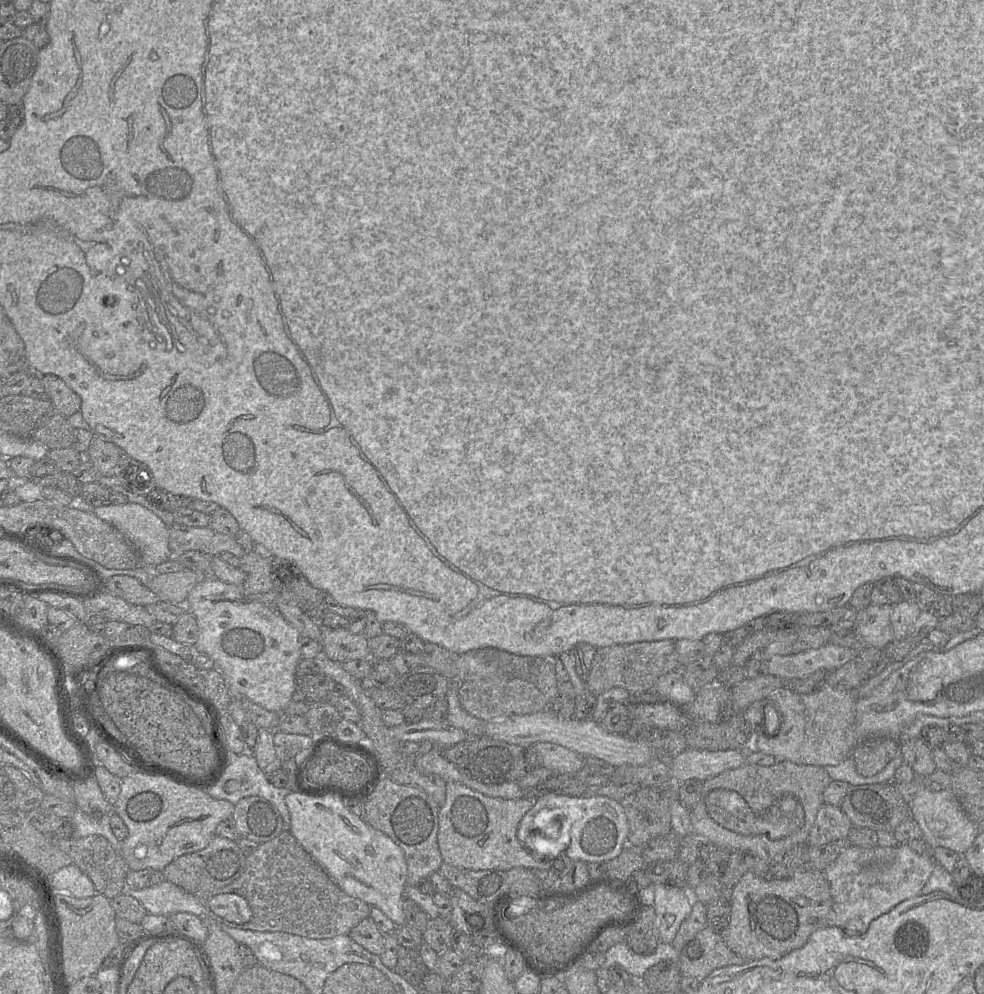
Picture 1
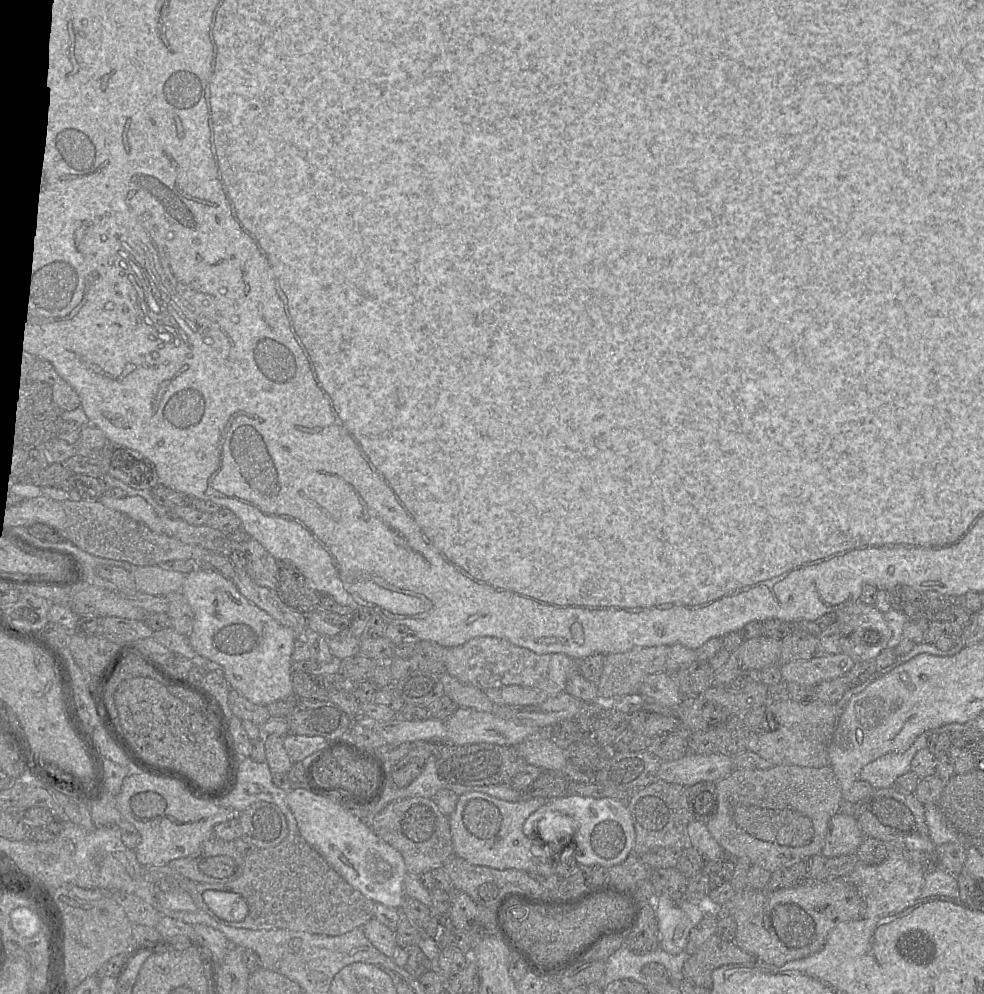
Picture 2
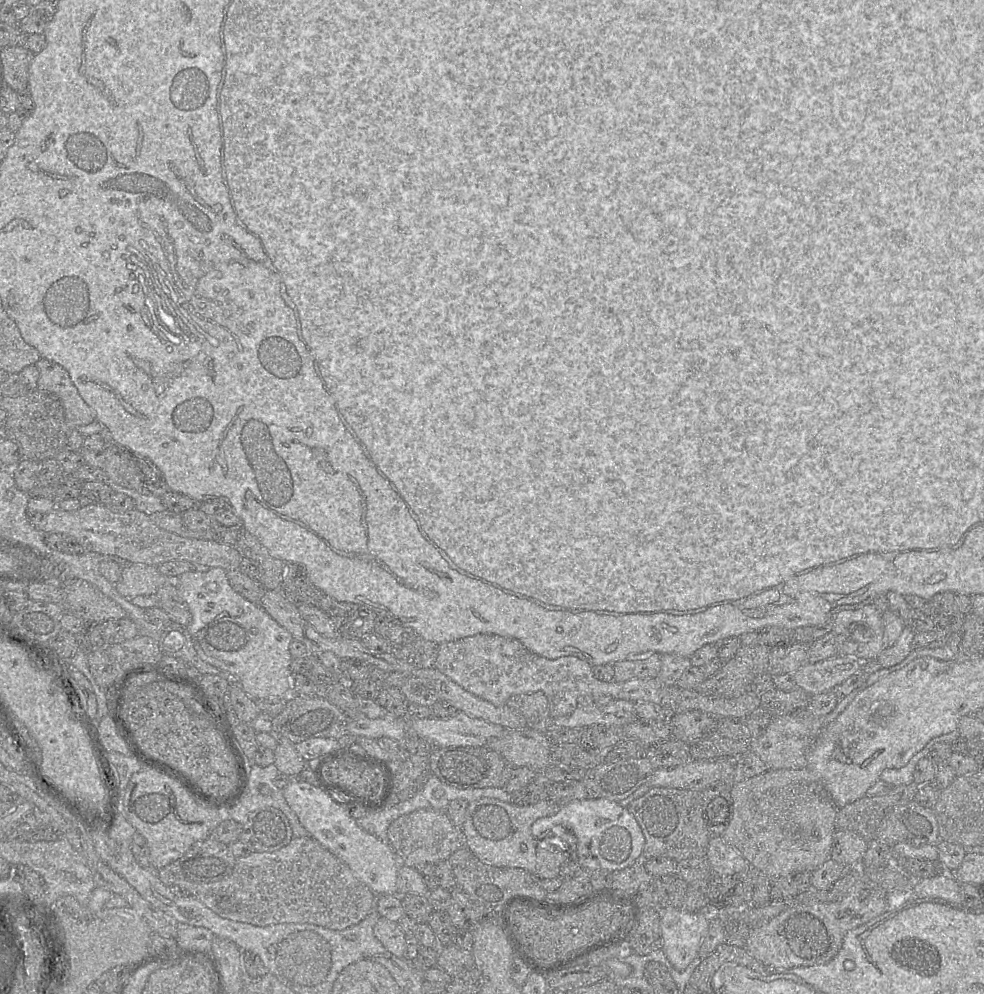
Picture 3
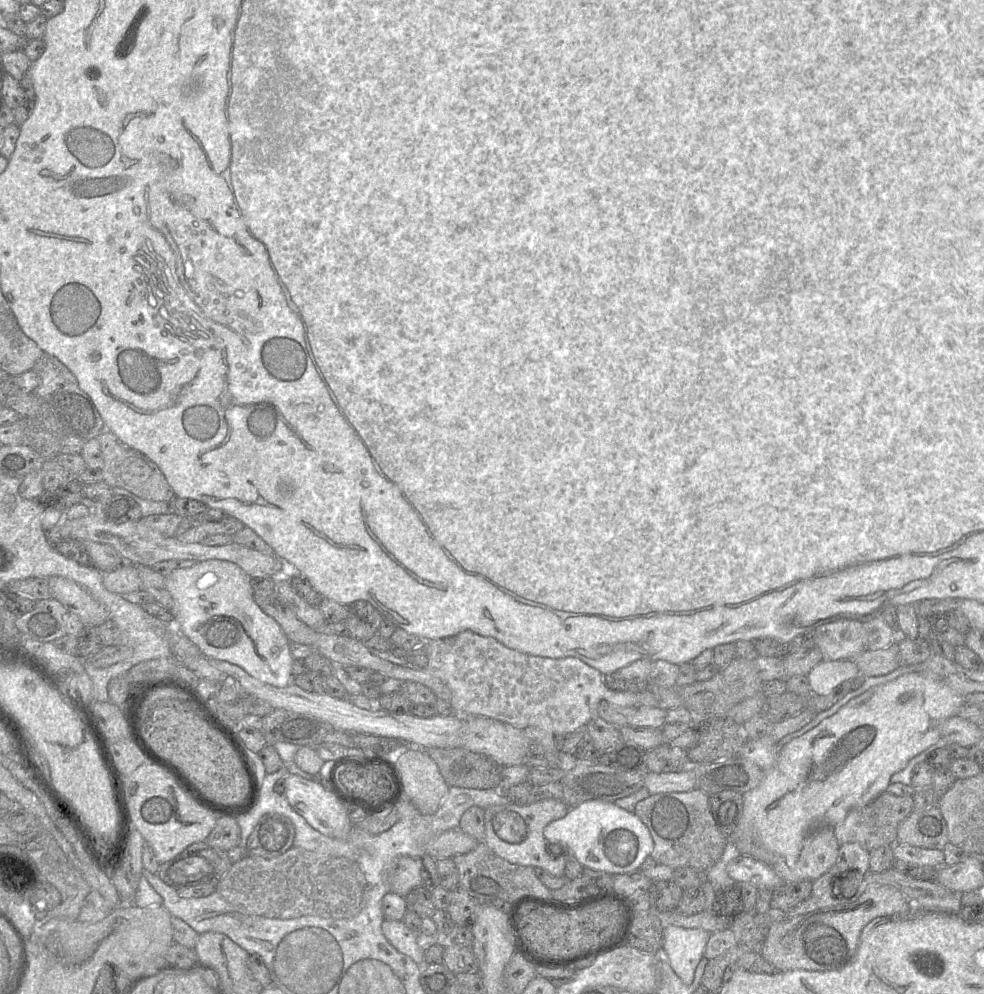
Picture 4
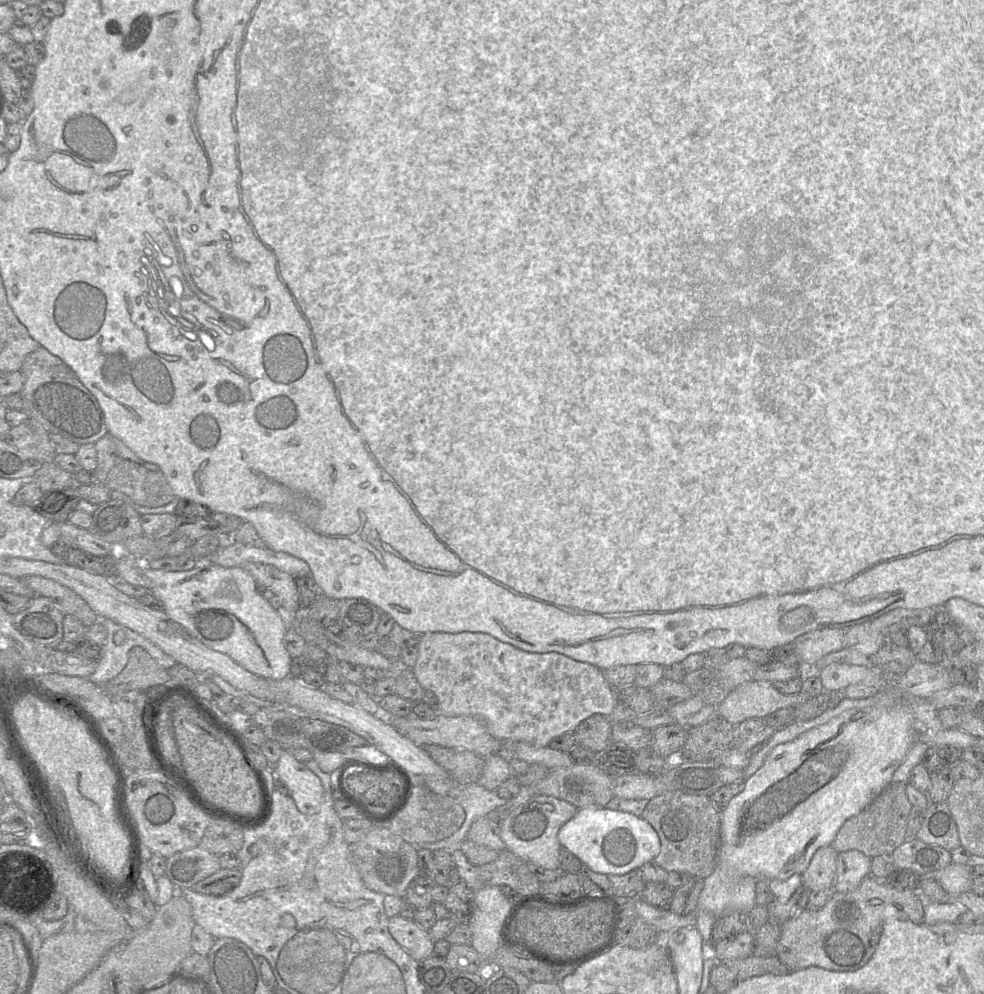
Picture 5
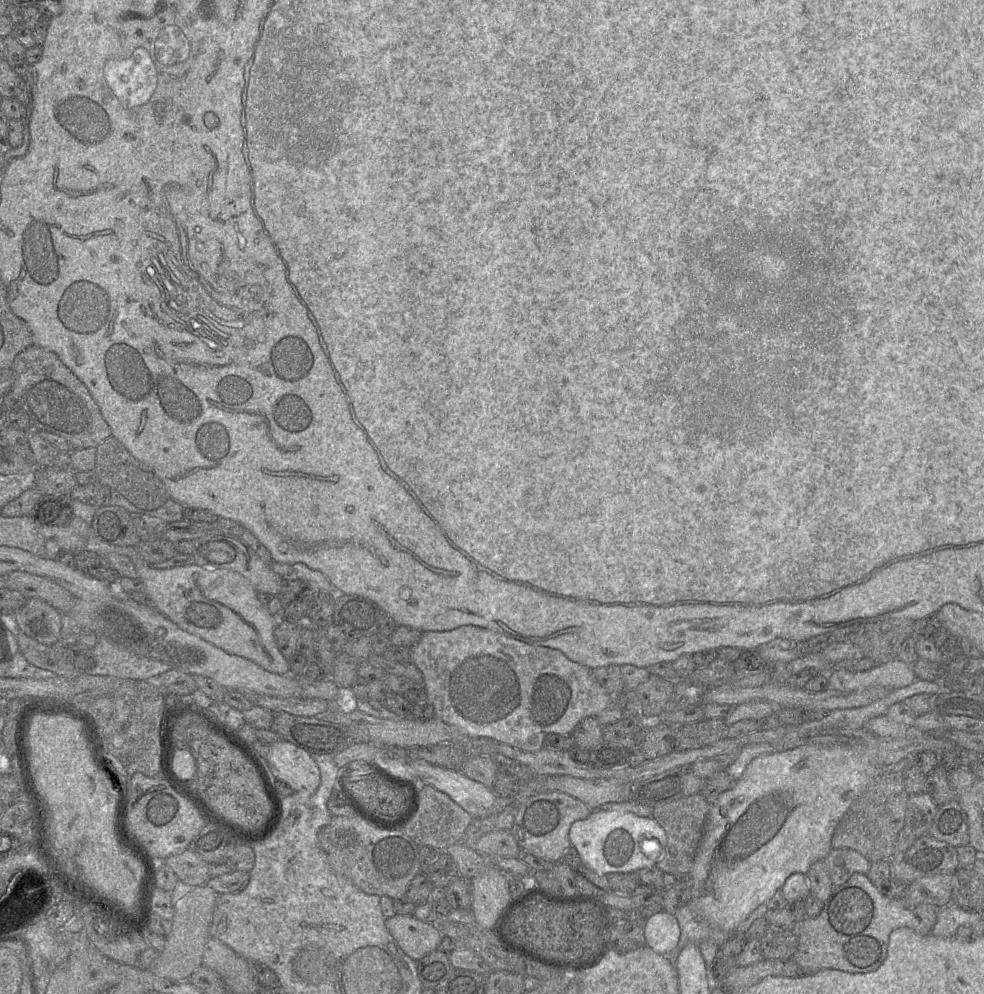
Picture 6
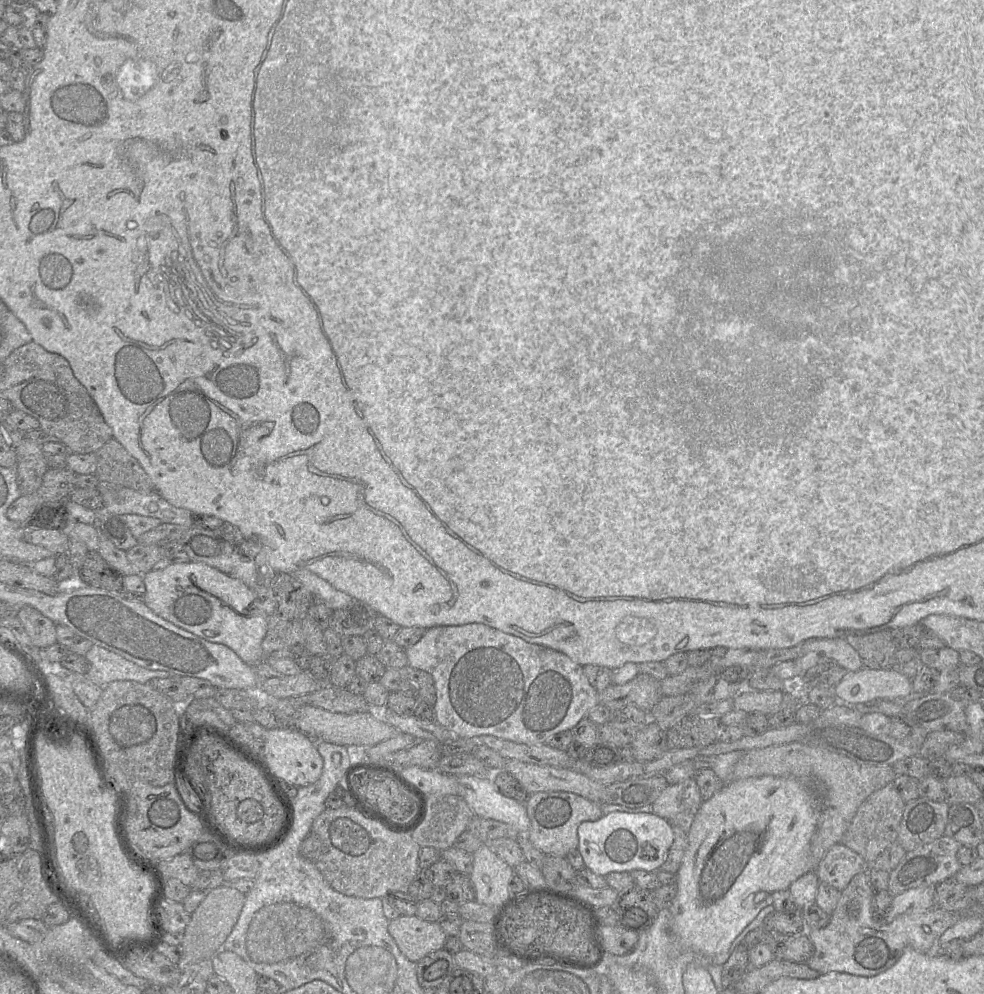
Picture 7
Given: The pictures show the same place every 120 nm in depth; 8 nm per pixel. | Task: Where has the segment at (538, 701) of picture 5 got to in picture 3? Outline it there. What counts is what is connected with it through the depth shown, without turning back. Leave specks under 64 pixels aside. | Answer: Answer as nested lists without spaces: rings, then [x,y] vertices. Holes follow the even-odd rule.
[[[485,634],[439,644],[436,668],[465,690],[494,705],[504,705],[516,694],[543,692],[551,718],[571,714],[578,707],[579,697],[585,695],[605,695],[613,699],[662,705],[665,687],[658,677],[625,682],[600,681],[594,676],[592,666],[579,658],[563,656],[548,659],[513,638]]]

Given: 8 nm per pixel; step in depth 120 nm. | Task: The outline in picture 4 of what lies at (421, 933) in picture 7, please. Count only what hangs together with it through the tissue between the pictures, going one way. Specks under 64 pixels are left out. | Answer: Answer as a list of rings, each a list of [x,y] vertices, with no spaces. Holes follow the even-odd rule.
[[[385,919],[382,923],[382,932],[390,944],[402,954],[410,957],[415,963],[424,963],[424,951],[417,944],[417,936],[408,929],[402,921]]]

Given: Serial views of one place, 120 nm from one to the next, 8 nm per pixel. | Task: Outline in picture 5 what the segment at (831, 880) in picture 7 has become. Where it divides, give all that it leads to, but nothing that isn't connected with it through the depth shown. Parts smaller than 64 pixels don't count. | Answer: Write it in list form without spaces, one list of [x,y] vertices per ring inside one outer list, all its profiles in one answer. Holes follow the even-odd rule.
[[[858,850],[837,854],[834,888],[837,892],[855,890],[870,876],[871,858]]]

